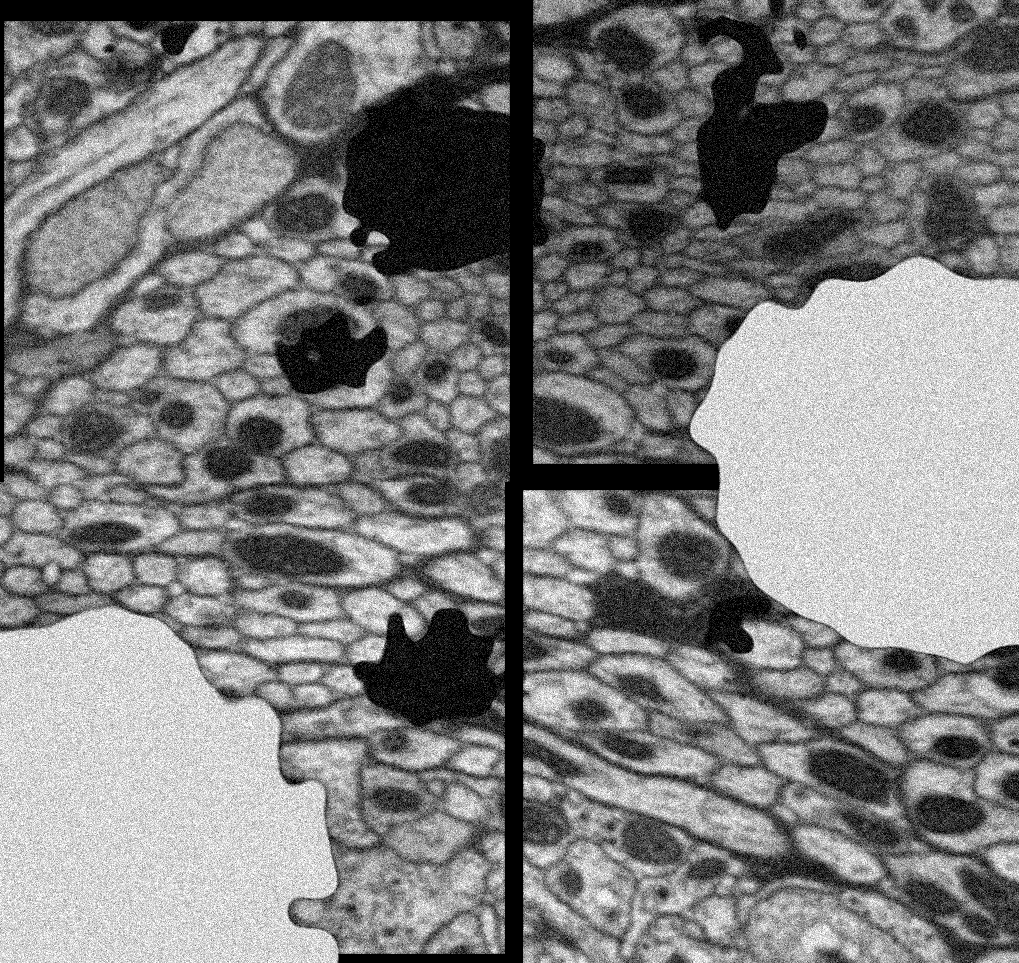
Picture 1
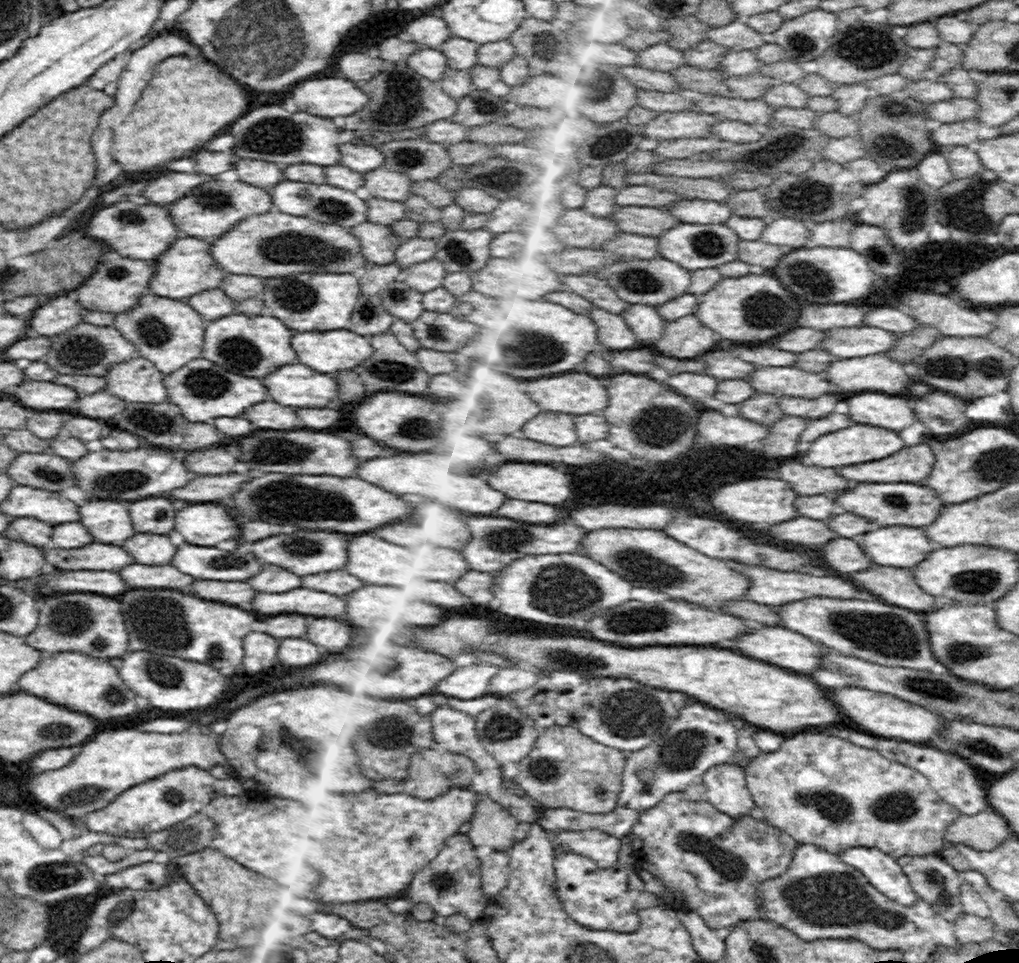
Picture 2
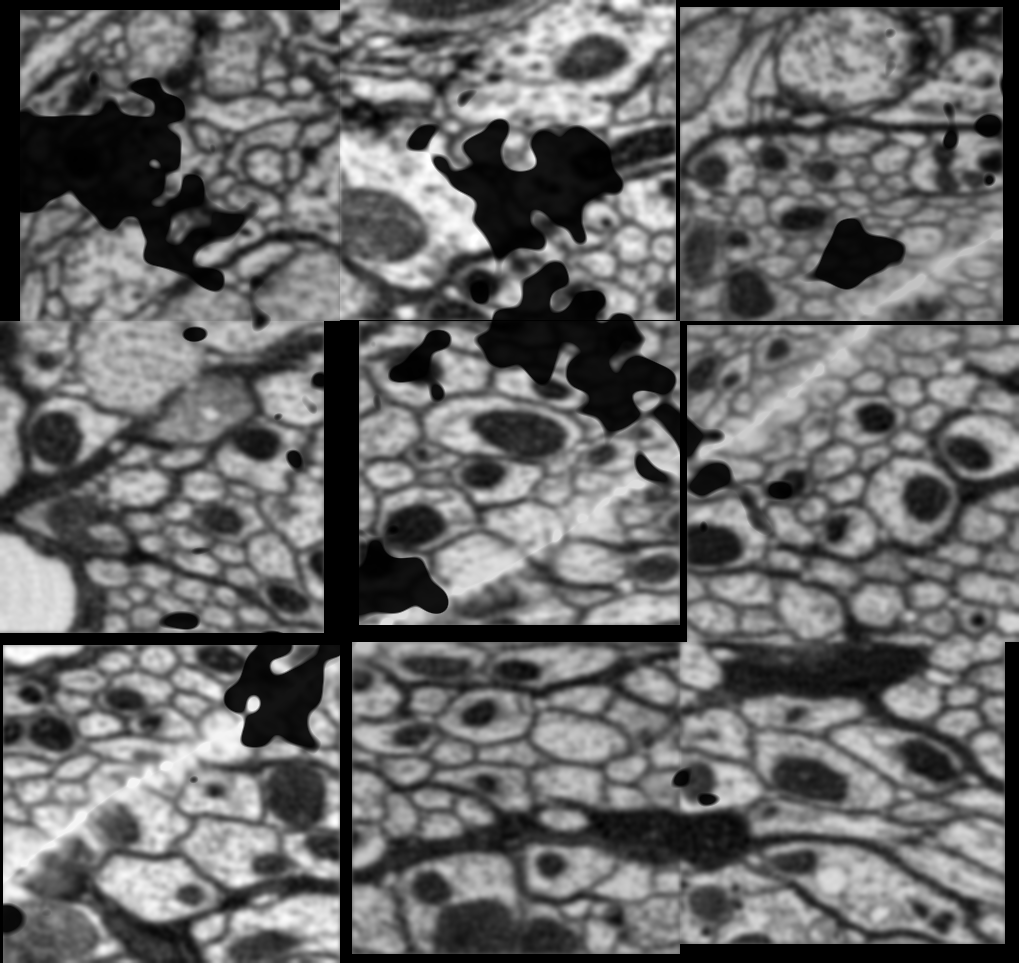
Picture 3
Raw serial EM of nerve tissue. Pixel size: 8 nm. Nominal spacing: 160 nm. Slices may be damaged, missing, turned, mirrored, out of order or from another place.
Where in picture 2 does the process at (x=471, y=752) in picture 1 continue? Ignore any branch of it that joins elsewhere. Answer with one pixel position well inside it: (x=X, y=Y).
(x=466, y=683)

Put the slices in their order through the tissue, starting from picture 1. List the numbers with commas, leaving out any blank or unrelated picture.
1, 2, 3

